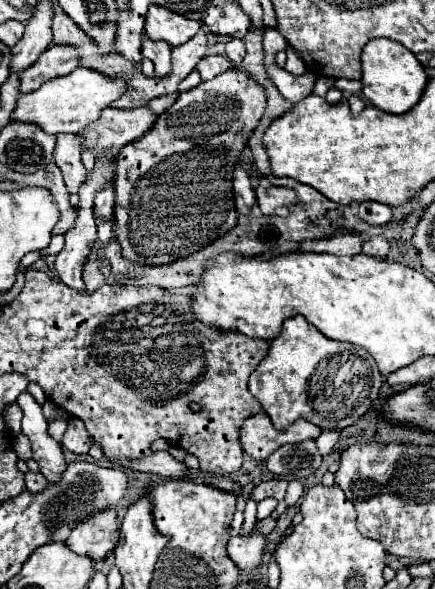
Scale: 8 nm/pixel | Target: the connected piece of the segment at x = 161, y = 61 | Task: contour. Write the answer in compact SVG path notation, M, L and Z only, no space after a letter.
M143 40L143 58L149 58L155 64L155 78L169 76L171 70L171 48L165 42Z

